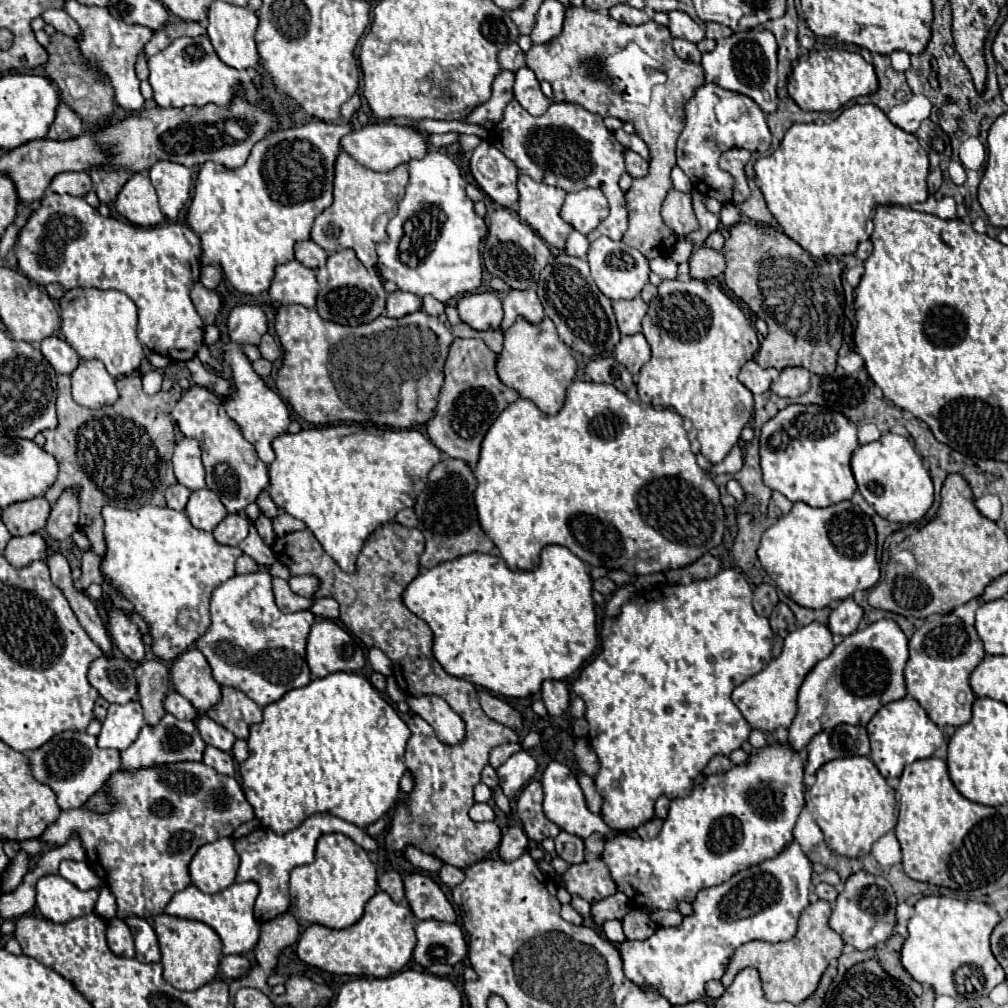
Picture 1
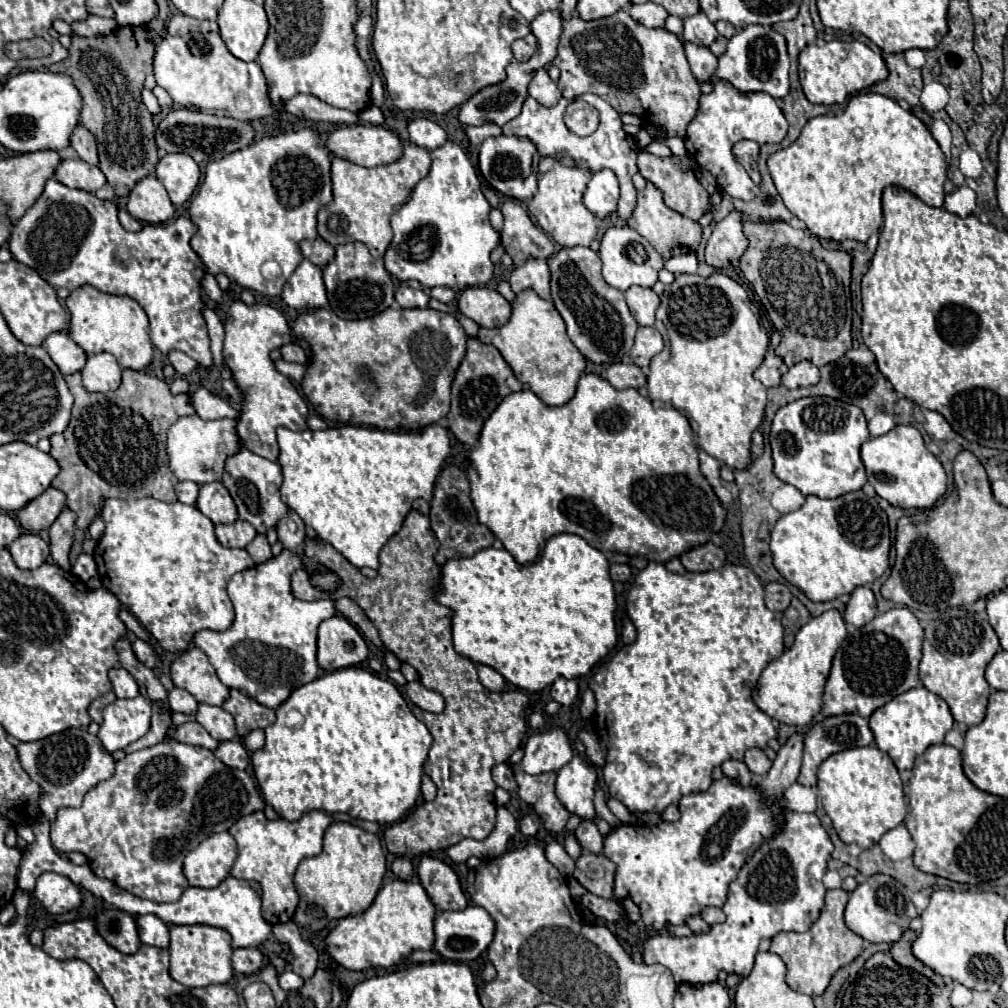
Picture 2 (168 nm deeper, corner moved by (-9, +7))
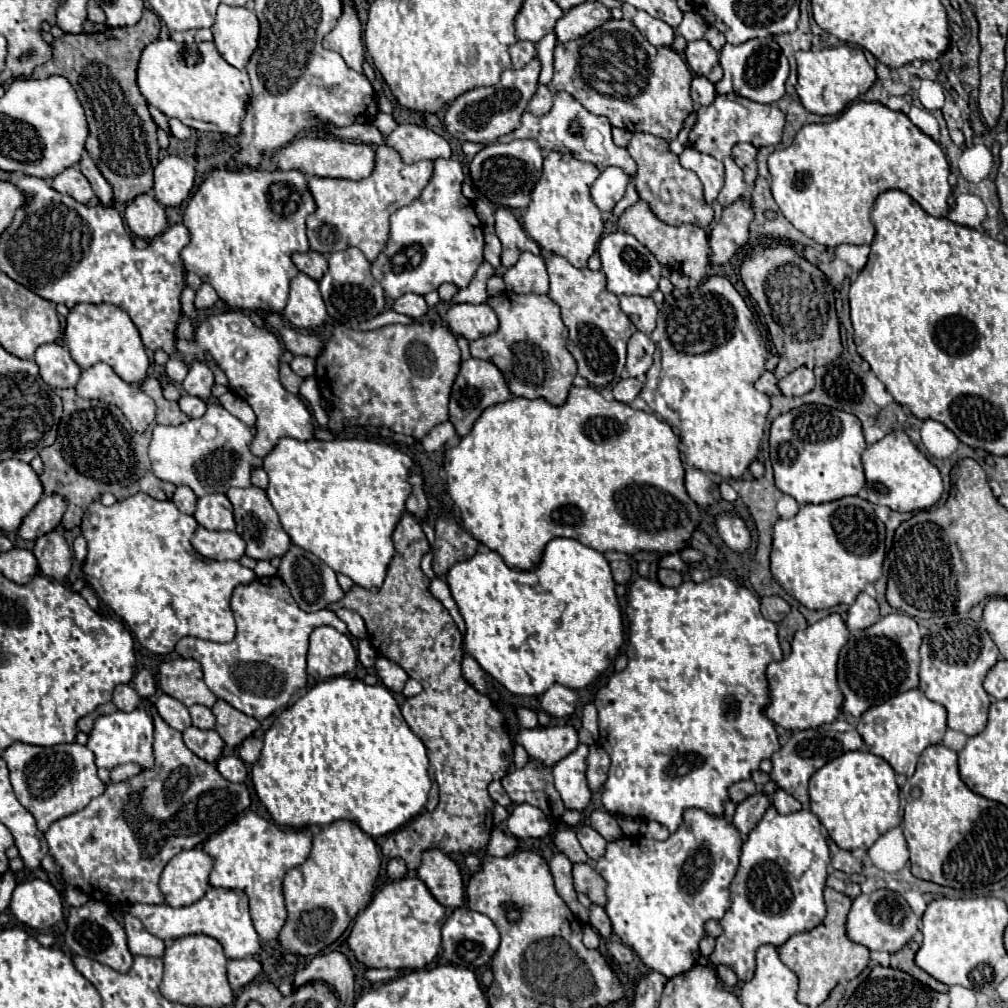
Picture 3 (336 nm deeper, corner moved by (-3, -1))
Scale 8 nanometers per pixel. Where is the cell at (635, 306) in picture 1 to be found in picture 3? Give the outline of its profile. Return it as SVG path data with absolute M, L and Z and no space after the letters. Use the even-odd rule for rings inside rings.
M620 297L620 307L622 311L630 317L630 321L636 325L638 331L650 335L656 327L656 317L658 317L658 307L650 297Z

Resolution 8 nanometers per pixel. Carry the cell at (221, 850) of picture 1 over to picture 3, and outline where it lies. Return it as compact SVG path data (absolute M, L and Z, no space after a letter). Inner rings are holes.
M200 849L180 851L164 867L158 887L164 895L164 903L170 907L184 907L202 899L208 887L208 875L214 861Z

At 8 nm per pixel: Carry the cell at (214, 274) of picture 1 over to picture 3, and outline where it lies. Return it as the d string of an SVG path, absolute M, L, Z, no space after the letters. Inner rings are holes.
M204 283L198 291L196 291L196 299L194 299L194 307L196 309L208 309L218 301L218 295L214 291L214 287L210 287L208 283Z

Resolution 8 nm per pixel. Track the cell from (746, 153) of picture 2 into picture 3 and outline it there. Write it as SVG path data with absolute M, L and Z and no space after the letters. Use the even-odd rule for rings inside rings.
M736 143L732 149L732 157L744 171L744 179L748 185L754 185L756 181L756 153L758 149L752 143Z

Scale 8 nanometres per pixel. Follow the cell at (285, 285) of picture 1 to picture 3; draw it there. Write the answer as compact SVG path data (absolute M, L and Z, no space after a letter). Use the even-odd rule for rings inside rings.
M298 273L290 283L290 297L284 317L298 329L320 329L328 321L328 311L320 295L318 283L304 273Z

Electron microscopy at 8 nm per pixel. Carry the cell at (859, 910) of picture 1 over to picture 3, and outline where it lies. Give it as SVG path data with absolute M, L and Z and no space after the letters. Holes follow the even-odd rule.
M878 889L870 895L862 893L858 899L854 899L852 911L850 911L848 921L846 921L846 929L848 929L848 937L854 943L868 947L870 951L896 953L918 931L918 917L914 915L914 911L910 909L910 905L906 903L904 897L902 897L902 909L900 909L898 893L894 893L890 889Z

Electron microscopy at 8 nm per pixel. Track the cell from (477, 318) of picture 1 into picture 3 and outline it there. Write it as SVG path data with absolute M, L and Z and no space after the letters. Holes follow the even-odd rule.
M458 303L452 305L446 313L446 323L452 333L466 337L468 341L486 337L498 329L498 317L490 309L490 305L470 305L470 303Z

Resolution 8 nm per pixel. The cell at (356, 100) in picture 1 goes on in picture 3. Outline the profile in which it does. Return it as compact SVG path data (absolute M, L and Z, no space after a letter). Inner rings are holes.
M344 5L344 13L336 25L336 29L326 35L324 47L338 51L342 59L348 63L348 67L362 73L362 61L364 61L364 43L362 43L362 29L360 19L354 7Z

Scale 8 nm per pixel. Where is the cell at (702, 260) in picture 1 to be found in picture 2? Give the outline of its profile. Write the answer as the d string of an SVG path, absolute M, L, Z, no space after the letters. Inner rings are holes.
M732 211L726 219L716 223L708 243L706 243L706 263L714 269L722 269L734 261L738 261L746 247L748 241L742 233L742 223L740 223L738 211Z

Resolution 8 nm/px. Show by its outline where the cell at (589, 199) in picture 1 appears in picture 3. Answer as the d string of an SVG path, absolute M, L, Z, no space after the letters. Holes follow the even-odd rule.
M608 167L600 173L600 177L592 185L592 201L598 205L600 211L612 211L618 199L622 199L630 175L620 167Z

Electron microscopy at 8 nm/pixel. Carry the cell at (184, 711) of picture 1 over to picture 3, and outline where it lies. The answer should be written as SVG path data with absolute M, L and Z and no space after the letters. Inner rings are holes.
M160 695L158 697L158 701L154 703L154 707L156 707L156 711L158 711L158 715L172 727L172 729L176 729L176 731L184 731L186 727L190 727L192 723L190 723L190 713L188 713L188 709L178 701L178 699L174 699L174 697L170 697L170 695Z

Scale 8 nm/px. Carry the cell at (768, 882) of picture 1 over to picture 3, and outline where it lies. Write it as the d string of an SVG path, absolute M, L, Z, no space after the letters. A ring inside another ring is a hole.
M768 807L762 821L750 831L748 839L742 845L740 867L730 887L732 905L726 911L726 915L720 919L724 933L716 939L716 949L710 955L710 961L714 965L724 963L738 973L740 981L750 981L756 971L756 949L760 945L772 943L780 947L792 935L810 931L816 925L820 925L826 917L822 891L828 877L828 865L830 865L830 851L820 833L820 821L814 813L802 809L798 813L780 815L774 807Z

